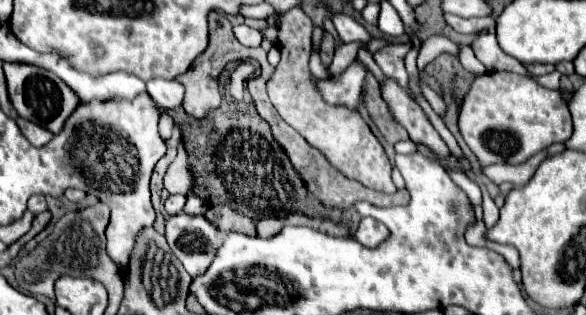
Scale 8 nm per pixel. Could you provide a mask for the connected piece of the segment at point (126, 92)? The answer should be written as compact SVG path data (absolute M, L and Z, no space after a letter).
M40 54L40 58L36 60L36 66L48 68L48 70L60 74L60 78L68 86L72 86L72 90L80 96L80 102L88 102L94 98L112 100L114 96L132 100L134 96L138 96L140 92L146 90L144 80L140 80L134 74L112 72L112 74L104 74L104 76L96 78L96 76L90 76L90 74L76 70L66 60L62 60L54 54Z

